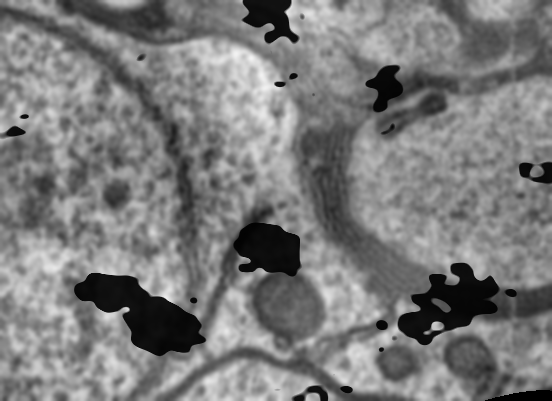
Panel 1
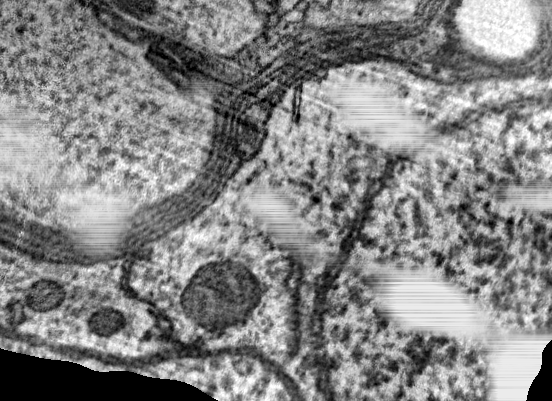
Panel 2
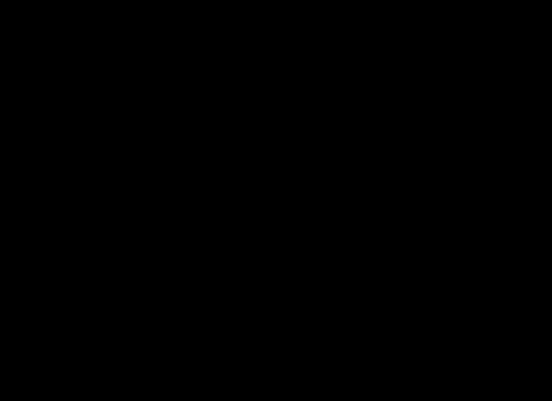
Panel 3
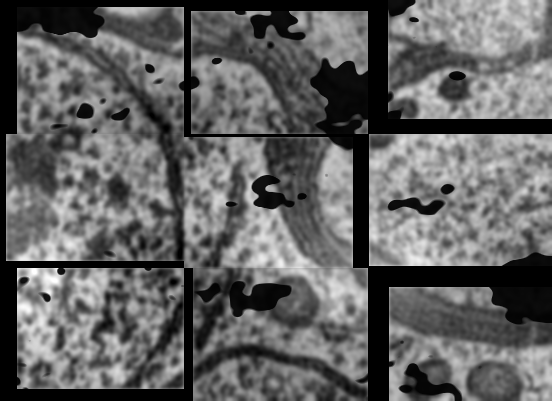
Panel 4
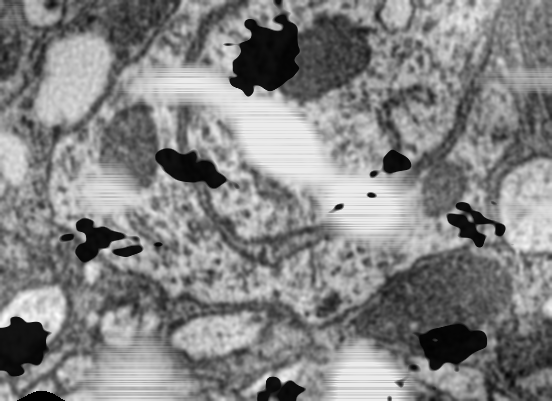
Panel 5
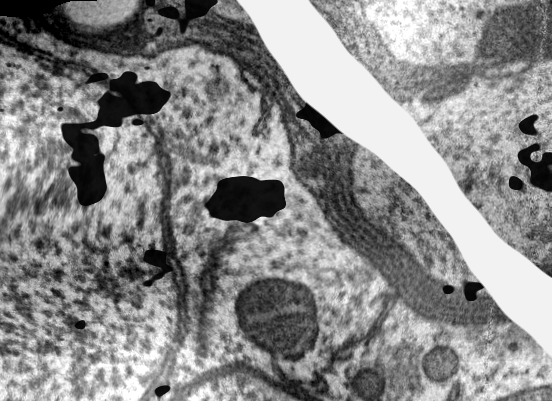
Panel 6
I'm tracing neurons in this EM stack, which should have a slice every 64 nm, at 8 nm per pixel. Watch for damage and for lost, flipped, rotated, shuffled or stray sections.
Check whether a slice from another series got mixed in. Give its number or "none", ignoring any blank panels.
5

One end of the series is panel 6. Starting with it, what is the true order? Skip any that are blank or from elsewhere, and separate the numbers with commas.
6, 2, 1, 4

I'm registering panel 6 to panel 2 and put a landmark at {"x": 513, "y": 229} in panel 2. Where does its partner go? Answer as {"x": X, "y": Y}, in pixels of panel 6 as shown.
{"x": 28, "y": 152}

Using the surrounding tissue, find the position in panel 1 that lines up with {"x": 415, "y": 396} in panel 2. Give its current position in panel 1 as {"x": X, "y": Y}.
{"x": 73, "y": 344}

